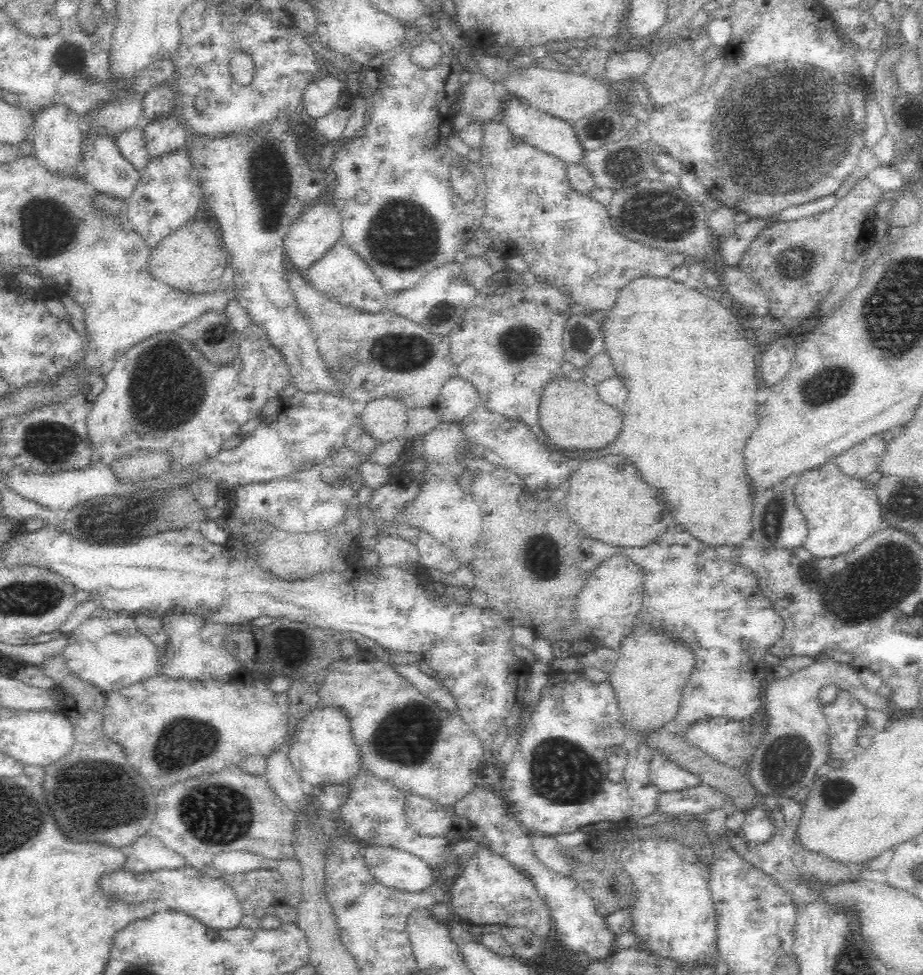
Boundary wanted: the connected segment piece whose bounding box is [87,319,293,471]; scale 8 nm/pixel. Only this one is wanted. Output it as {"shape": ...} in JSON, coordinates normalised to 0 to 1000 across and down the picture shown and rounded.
{"shape":[[[272,328],[260,342],[259,361],[245,371],[228,371],[219,361],[202,351],[191,341],[165,343],[147,355],[139,355],[132,363],[121,367],[121,375],[114,385],[114,395],[105,406],[94,429],[96,446],[109,475],[122,475],[132,466],[152,459],[181,462],[191,468],[186,482],[207,478],[241,462],[241,455],[260,443],[271,429],[277,429],[293,408],[317,394],[317,384],[308,363],[291,347],[290,339],[281,330]]]}

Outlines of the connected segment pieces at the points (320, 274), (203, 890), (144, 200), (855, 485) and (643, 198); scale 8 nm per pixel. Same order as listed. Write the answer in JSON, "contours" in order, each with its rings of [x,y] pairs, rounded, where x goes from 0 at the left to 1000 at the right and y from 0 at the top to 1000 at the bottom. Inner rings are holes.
{"contours":[[[[371,243],[358,256],[351,258],[347,267],[338,270],[338,274],[328,280],[328,286],[345,299],[353,299],[360,307],[367,307],[384,317],[401,321],[416,318],[424,305],[424,301],[418,302],[419,298],[414,297],[412,289],[407,287],[405,279],[397,273],[394,266]]],[[[206,888],[195,892],[168,892],[166,895],[130,893],[124,898],[113,901],[109,906],[115,915],[124,915],[138,925],[152,925],[160,921],[176,921],[176,923],[180,921],[180,927],[184,931],[195,931],[204,937],[210,937],[215,944],[232,954],[256,952],[263,941],[267,941],[259,921],[256,921],[254,913],[245,905],[234,901],[234,923],[232,923],[232,903],[223,901],[221,894],[215,894],[213,890]]],[[[187,156],[179,158],[173,162],[161,165],[156,173],[150,189],[145,192],[144,198],[138,204],[138,230],[143,232],[143,236],[147,236],[147,240],[156,245],[156,249],[160,254],[169,254],[176,244],[180,244],[182,240],[186,240],[189,236],[193,236],[196,232],[210,226],[212,217],[219,214],[219,193],[215,187],[215,179],[204,165],[202,157]]],[[[905,473],[873,482],[865,487],[862,518],[867,520],[876,543],[871,560],[885,571],[908,571],[952,546],[956,539],[956,519],[947,503],[948,489],[941,494],[919,489]]],[[[696,184],[678,193],[665,195],[661,211],[663,232],[672,236],[678,244],[685,244],[702,253],[717,256],[735,256],[743,259],[752,269],[764,271],[761,259],[763,253],[774,248],[765,225],[767,218],[763,214],[765,208],[754,207],[737,192],[727,192],[715,184]]]]}

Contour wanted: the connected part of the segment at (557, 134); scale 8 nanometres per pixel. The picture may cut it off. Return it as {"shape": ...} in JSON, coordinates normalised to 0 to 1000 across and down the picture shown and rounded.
{"shape":[[[551,98],[550,106],[549,112],[545,115],[548,121],[544,123],[555,132],[555,136],[561,142],[563,150],[582,150],[585,154],[609,163],[609,166],[614,169],[628,168],[627,166],[633,166],[633,162],[635,166],[637,154],[631,150],[620,126],[585,112],[570,109],[557,101],[551,101]]]}

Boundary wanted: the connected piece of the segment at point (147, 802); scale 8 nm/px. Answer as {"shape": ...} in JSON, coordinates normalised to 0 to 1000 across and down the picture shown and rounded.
{"shape":[[[68,667],[50,673],[42,684],[56,695],[57,704],[67,711],[68,722],[72,722],[67,728],[76,734],[80,744],[81,763],[78,771],[50,786],[48,800],[50,818],[56,825],[67,851],[78,859],[116,862],[121,868],[138,869],[145,866],[152,858],[161,856],[161,849],[169,839],[169,808],[165,808],[160,800],[154,798],[137,779],[130,763],[121,760],[113,765],[113,708],[74,687]]]}

